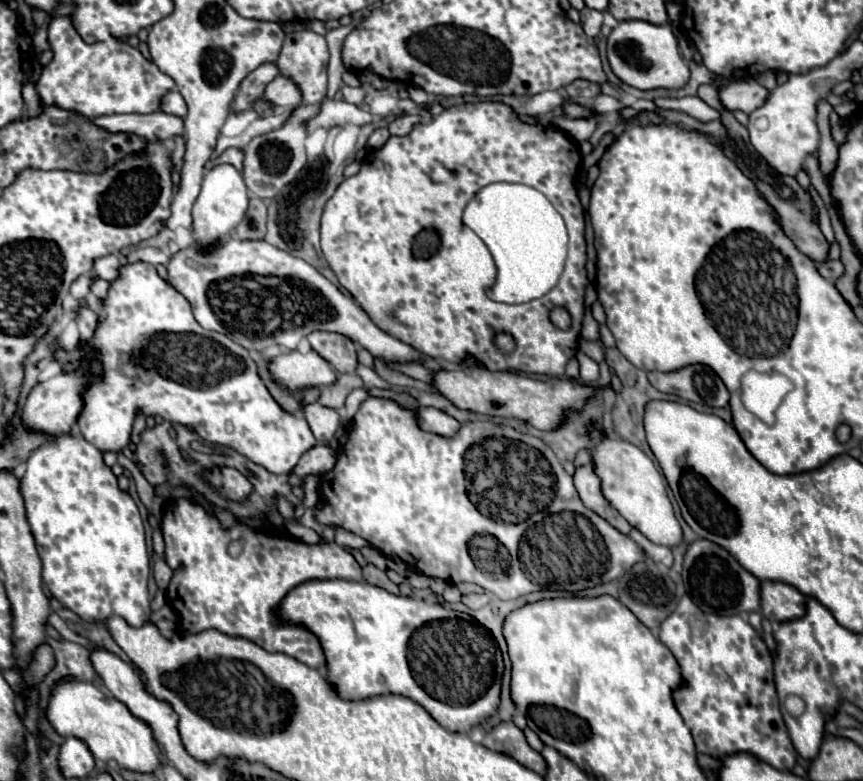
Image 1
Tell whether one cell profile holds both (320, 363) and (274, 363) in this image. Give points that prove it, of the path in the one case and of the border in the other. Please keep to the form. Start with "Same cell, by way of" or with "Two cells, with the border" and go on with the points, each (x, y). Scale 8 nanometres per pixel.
Same cell, by way of (297, 360)

